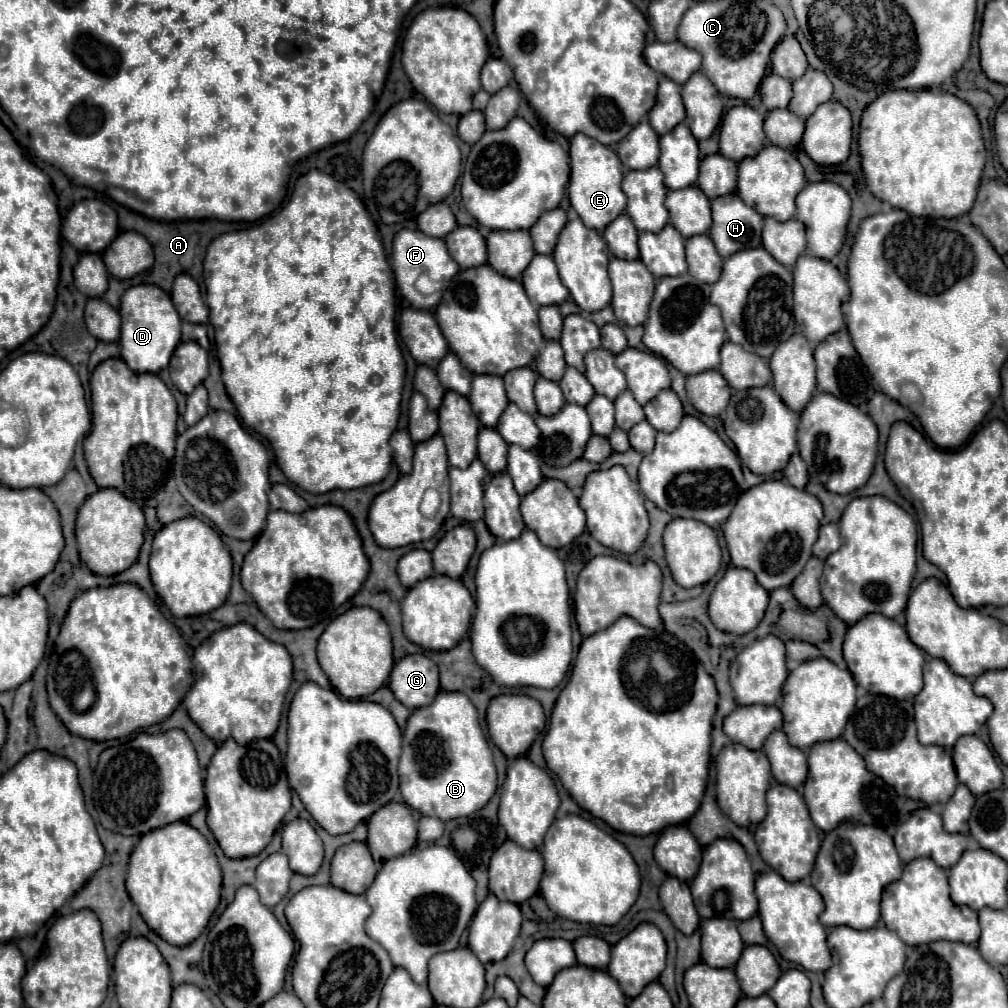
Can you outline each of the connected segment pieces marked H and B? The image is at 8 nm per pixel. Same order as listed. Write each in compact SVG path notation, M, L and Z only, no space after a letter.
M738 193L712 199L710 237L720 257L730 257L740 249L760 247L764 217L740 201Z
M440 691L432 705L414 709L402 733L400 791L412 809L440 821L482 809L496 791L496 767L472 701L460 691Z

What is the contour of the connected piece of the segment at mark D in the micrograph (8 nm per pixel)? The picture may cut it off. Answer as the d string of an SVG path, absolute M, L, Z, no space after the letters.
M158 285L130 287L120 301L122 335L120 351L126 365L136 373L158 373L168 367L168 361L180 343L180 315L176 313L172 299Z

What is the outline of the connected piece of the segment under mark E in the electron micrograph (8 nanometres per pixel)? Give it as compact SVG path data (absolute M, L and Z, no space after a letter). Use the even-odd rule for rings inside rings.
M576 133L570 139L570 181L568 181L568 199L570 205L574 207L574 211L578 213L578 217L584 221L584 225L588 225L590 229L604 229L610 221L614 221L626 207L626 197L624 191L620 189L622 183L622 163L616 157L616 151L598 143L596 139L590 139L584 133Z

